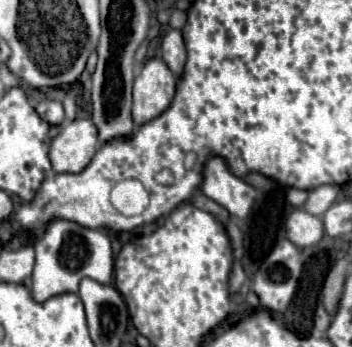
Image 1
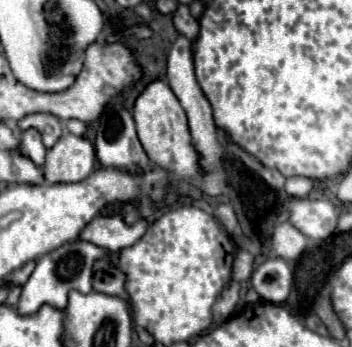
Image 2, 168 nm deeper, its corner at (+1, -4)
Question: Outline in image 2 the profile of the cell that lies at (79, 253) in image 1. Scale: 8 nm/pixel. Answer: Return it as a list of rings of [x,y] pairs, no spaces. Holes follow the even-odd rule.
[[[80,239],[64,243],[62,247],[50,251],[46,257],[40,257],[30,279],[22,285],[22,293],[20,293],[16,311],[20,315],[34,315],[42,305],[52,305],[54,309],[64,311],[70,289],[84,291],[84,293],[92,291],[92,265],[100,257],[106,257],[106,251],[102,247],[96,247]]]

